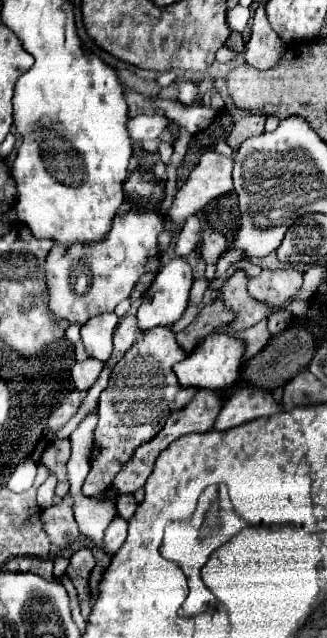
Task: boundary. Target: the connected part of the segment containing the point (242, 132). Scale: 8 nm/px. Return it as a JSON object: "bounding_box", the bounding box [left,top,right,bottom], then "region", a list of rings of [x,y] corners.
{"bounding_box":[228,114,266,150],"region":[[[248,114],[248,116],[242,116],[234,124],[234,128],[232,128],[232,132],[228,136],[228,144],[234,150],[238,150],[240,142],[244,142],[250,136],[256,136],[256,134],[262,134],[264,132],[264,122],[266,122],[266,116],[264,114]]]}

